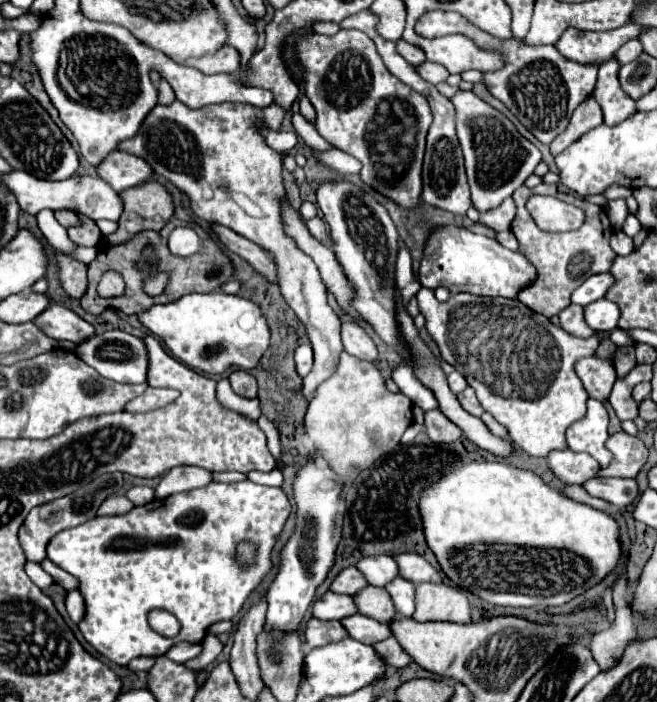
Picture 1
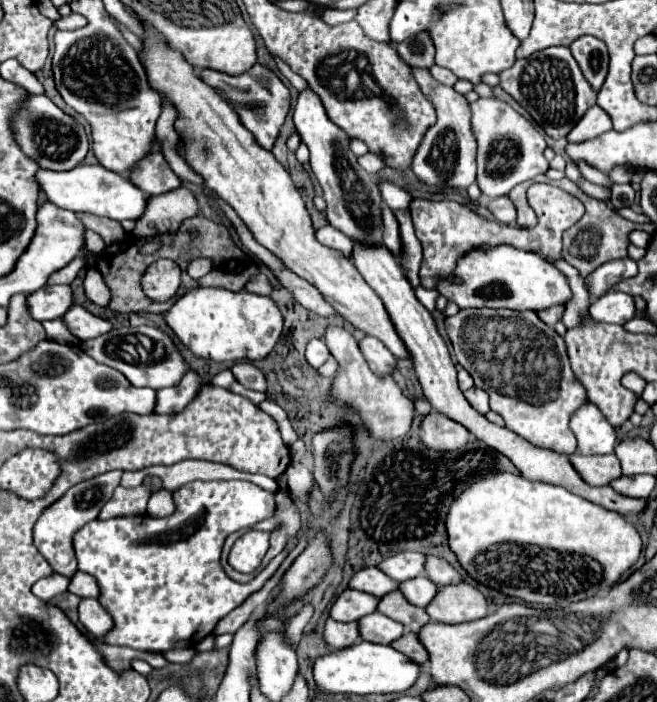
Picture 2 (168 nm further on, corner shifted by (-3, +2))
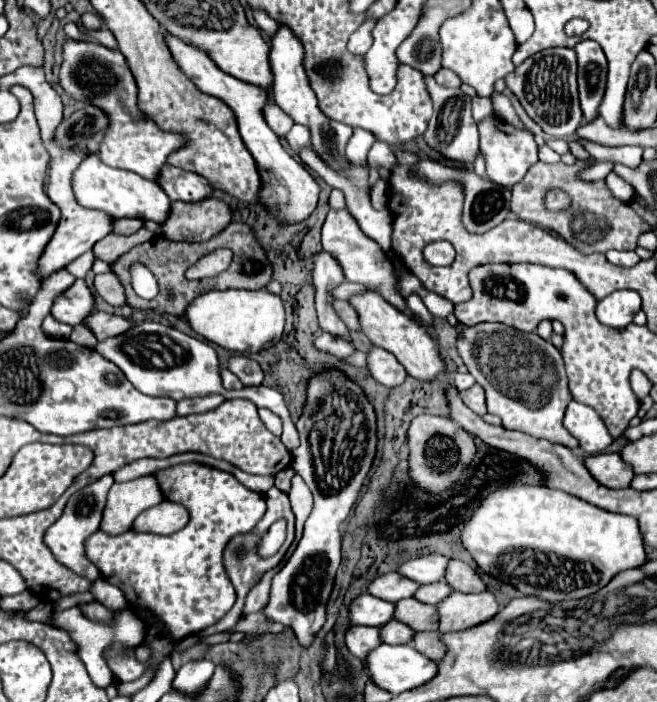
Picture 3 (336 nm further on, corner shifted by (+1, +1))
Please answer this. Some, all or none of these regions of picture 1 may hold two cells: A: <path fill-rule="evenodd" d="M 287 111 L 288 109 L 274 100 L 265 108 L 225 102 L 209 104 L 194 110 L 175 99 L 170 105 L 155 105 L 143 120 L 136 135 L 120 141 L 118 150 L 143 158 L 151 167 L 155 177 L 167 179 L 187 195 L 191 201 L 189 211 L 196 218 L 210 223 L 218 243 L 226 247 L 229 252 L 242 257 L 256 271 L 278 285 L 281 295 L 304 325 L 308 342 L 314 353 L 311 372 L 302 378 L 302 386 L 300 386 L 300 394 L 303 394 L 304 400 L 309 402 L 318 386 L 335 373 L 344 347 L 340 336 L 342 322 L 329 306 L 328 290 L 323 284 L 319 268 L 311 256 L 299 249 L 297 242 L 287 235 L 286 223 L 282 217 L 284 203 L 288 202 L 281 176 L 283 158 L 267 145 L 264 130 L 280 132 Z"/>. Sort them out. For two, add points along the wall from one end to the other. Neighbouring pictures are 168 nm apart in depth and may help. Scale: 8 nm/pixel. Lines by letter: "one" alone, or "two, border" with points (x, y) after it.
A: two, border (210, 224), (216, 222), (227, 226), (266, 250), (272, 257), (275, 265), (276, 283)

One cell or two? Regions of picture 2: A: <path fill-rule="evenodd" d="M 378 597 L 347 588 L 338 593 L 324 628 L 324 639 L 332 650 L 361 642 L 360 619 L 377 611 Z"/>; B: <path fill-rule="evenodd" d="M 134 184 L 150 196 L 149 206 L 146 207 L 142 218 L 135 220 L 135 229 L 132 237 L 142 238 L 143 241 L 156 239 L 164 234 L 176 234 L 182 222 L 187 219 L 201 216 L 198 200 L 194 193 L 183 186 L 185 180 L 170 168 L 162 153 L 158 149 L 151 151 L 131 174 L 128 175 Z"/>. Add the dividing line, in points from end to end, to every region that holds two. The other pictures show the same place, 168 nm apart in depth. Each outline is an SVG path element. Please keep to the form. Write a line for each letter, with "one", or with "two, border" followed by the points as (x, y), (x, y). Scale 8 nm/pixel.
A: two, border (329, 618), (344, 621), (358, 622)
B: two, border (183, 186), (179, 186), (171, 192), (150, 196)

